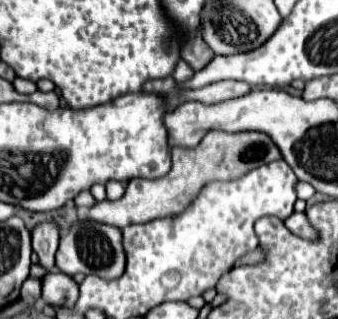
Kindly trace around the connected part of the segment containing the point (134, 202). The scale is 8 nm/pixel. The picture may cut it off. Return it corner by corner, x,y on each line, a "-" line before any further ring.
208,132
202,142
196,148
172,148
172,168
162,178
132,178
128,182
126,194
120,200
104,200
98,202
88,210
88,218
94,222
110,224
116,228
126,228
130,224
142,224
150,222
154,218
166,218
166,216
178,216
192,204
192,200
200,194
200,190
210,182
226,182
234,180
242,174
246,174
252,168
258,168
260,164
280,160
282,154
278,146
266,136
264,132

